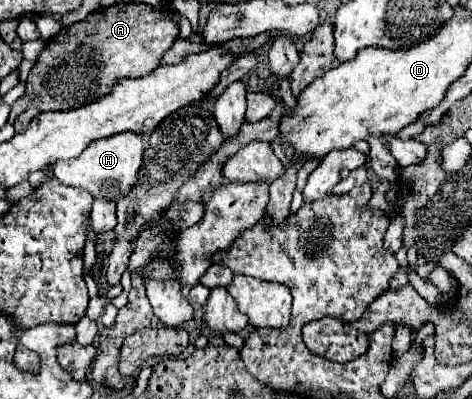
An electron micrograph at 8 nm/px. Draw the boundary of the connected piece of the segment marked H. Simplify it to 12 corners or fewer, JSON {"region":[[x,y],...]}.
{"region":[[142,136],[92,142],[54,176],[118,202],[136,184]]}

